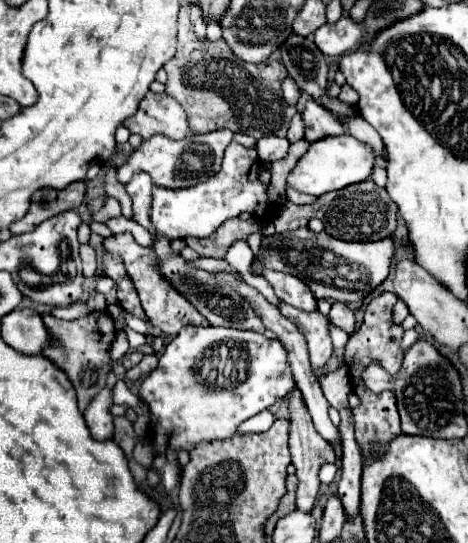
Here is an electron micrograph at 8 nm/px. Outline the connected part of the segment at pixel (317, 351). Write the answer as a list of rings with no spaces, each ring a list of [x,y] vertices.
[[[280,302],[280,312],[284,318],[294,322],[296,328],[304,334],[306,344],[308,344],[312,372],[326,366],[326,362],[332,356],[332,338],[330,338],[330,330],[328,330],[328,318],[322,316],[318,310],[304,312],[304,310],[296,310],[294,306],[288,306],[284,302]]]

